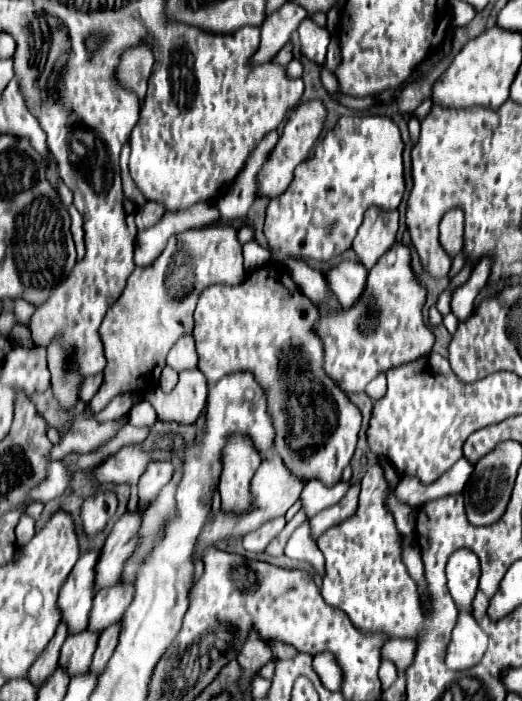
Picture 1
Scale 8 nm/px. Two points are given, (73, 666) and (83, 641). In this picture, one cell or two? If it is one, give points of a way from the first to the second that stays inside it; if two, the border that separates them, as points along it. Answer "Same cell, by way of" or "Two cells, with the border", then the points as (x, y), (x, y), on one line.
Same cell, by way of (77, 653)

